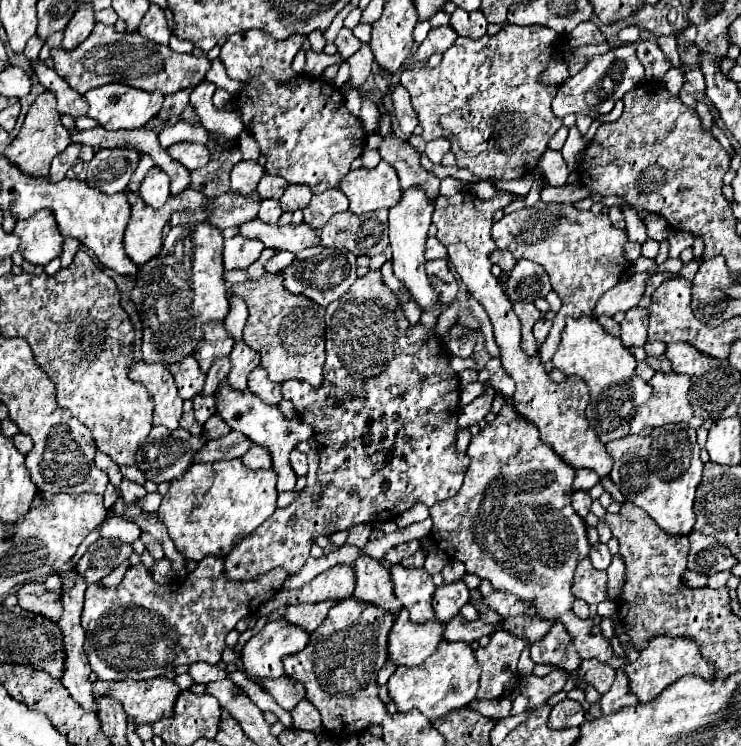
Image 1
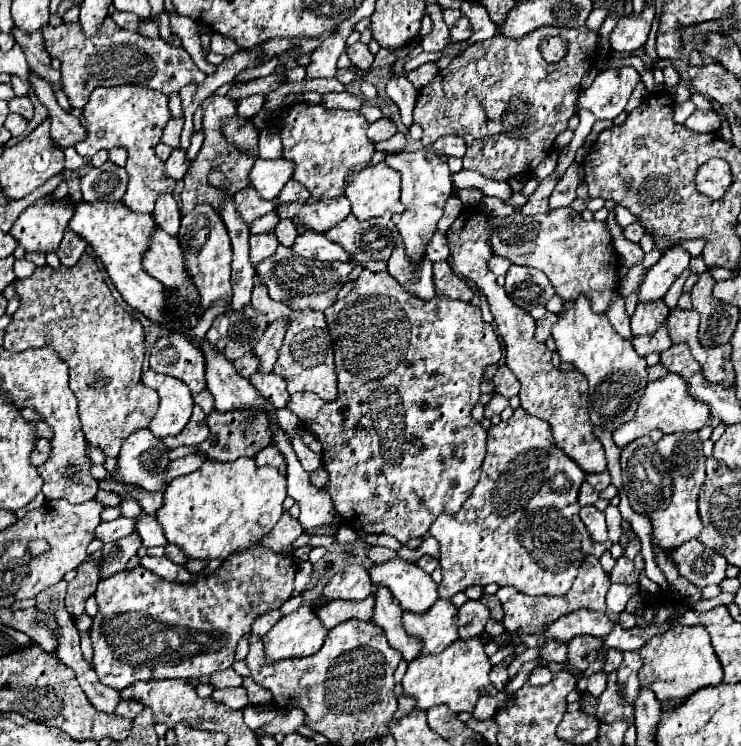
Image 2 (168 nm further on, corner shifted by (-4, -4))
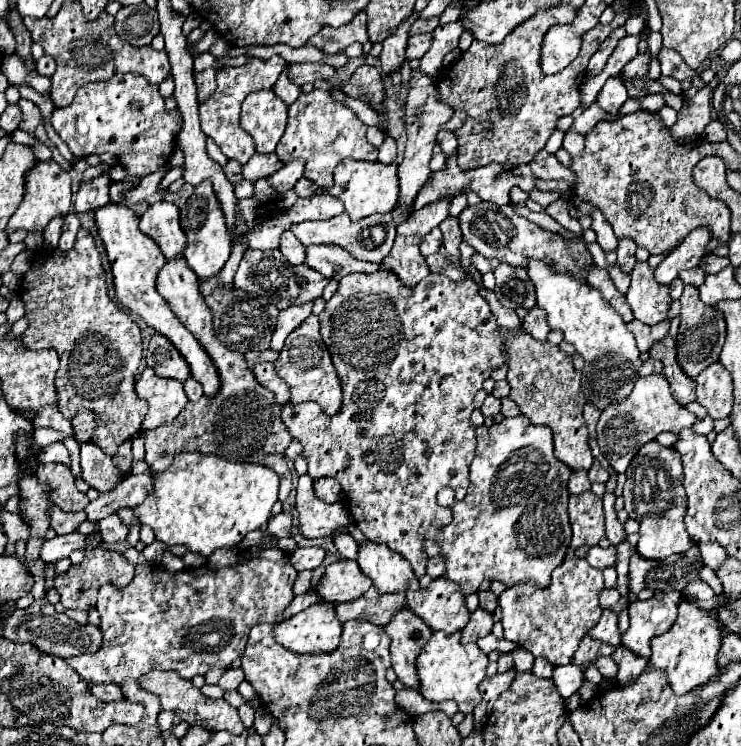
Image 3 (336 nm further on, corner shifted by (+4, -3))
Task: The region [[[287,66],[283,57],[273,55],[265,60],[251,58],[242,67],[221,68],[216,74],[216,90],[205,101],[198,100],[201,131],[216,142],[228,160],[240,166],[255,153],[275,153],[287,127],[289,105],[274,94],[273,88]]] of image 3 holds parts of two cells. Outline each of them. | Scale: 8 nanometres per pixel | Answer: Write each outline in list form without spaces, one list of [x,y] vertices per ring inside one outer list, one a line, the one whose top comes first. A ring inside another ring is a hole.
[[[273,55],[270,59],[251,58],[245,65],[239,67],[224,67],[217,70],[216,90],[205,101],[198,100],[199,120],[201,131],[213,139],[221,152],[240,166],[252,158],[255,145],[252,137],[244,132],[240,125],[241,106],[250,93],[261,90],[273,90],[281,73],[287,70],[287,61],[280,55]]]
[[[273,90],[254,91],[241,106],[240,125],[252,137],[256,153],[275,153],[287,127],[288,107]]]

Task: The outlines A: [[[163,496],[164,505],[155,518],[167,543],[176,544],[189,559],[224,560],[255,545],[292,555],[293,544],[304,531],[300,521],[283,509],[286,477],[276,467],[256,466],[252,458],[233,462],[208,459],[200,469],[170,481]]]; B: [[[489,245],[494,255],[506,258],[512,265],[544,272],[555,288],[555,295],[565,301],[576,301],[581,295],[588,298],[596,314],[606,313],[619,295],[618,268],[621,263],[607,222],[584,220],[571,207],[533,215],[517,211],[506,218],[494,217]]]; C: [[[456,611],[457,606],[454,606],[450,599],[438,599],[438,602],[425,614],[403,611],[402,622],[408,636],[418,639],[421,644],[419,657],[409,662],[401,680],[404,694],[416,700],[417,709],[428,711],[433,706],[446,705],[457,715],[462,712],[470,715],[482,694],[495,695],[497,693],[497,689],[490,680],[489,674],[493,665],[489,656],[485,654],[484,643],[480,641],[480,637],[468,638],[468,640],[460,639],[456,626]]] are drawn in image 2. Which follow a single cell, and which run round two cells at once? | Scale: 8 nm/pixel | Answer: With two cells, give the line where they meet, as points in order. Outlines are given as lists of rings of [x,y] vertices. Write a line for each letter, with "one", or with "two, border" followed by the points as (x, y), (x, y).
A: two, border (284, 512), (271, 529), (258, 541), (259, 544)
B: one
C: two, border (458, 636), (437, 654), (419, 657)

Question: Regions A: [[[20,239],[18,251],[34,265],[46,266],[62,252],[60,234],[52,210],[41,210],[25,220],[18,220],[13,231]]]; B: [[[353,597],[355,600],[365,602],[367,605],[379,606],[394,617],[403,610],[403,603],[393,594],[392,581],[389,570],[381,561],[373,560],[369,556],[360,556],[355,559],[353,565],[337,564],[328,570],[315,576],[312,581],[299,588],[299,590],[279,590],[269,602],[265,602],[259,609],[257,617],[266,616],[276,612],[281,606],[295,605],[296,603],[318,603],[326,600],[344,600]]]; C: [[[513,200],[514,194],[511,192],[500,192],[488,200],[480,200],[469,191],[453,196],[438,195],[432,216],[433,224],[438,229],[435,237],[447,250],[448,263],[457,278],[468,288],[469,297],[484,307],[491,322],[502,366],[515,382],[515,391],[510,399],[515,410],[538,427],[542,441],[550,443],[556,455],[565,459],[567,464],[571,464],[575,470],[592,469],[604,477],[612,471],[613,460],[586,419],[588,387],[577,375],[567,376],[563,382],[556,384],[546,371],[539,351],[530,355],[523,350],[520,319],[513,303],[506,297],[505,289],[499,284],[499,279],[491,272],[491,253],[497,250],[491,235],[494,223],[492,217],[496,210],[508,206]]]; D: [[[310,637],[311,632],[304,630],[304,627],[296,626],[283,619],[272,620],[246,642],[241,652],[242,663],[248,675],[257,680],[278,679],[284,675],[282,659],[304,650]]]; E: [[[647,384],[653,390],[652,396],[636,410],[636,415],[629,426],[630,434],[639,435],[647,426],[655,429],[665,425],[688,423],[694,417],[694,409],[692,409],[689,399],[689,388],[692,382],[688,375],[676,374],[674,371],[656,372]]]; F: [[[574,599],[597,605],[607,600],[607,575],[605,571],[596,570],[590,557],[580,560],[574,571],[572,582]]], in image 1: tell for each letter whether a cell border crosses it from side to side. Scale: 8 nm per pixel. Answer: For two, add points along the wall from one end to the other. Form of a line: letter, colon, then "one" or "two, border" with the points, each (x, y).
A: one
B: two, border (353, 565), (356, 578), (353, 596)
C: one
D: one
E: one
F: one

